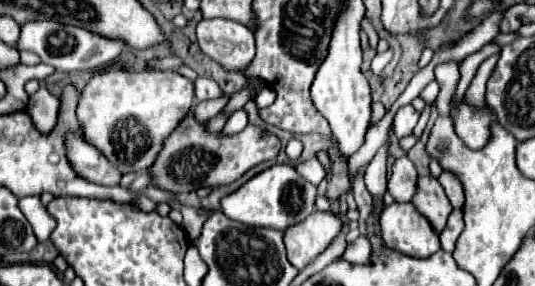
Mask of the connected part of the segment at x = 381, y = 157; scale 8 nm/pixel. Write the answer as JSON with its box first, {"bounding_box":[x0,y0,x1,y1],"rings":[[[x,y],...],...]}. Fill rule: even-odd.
{"bounding_box":[365,144,387,198],"rings":[[[387,144],[383,148],[379,148],[379,152],[375,154],[375,158],[369,162],[367,170],[365,170],[365,184],[367,190],[373,198],[383,198],[385,194],[385,182],[387,182]]]}

